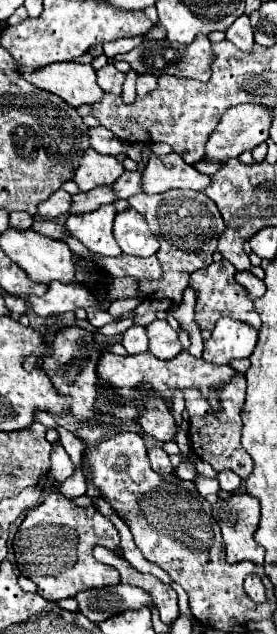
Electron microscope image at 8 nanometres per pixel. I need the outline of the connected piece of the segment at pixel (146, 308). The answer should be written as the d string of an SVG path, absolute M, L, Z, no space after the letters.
M147 300L147 302L141 302L137 308L135 308L135 324L141 324L141 326L147 326L155 320L155 314L159 310L169 310L173 306L173 302L167 302L167 300Z

